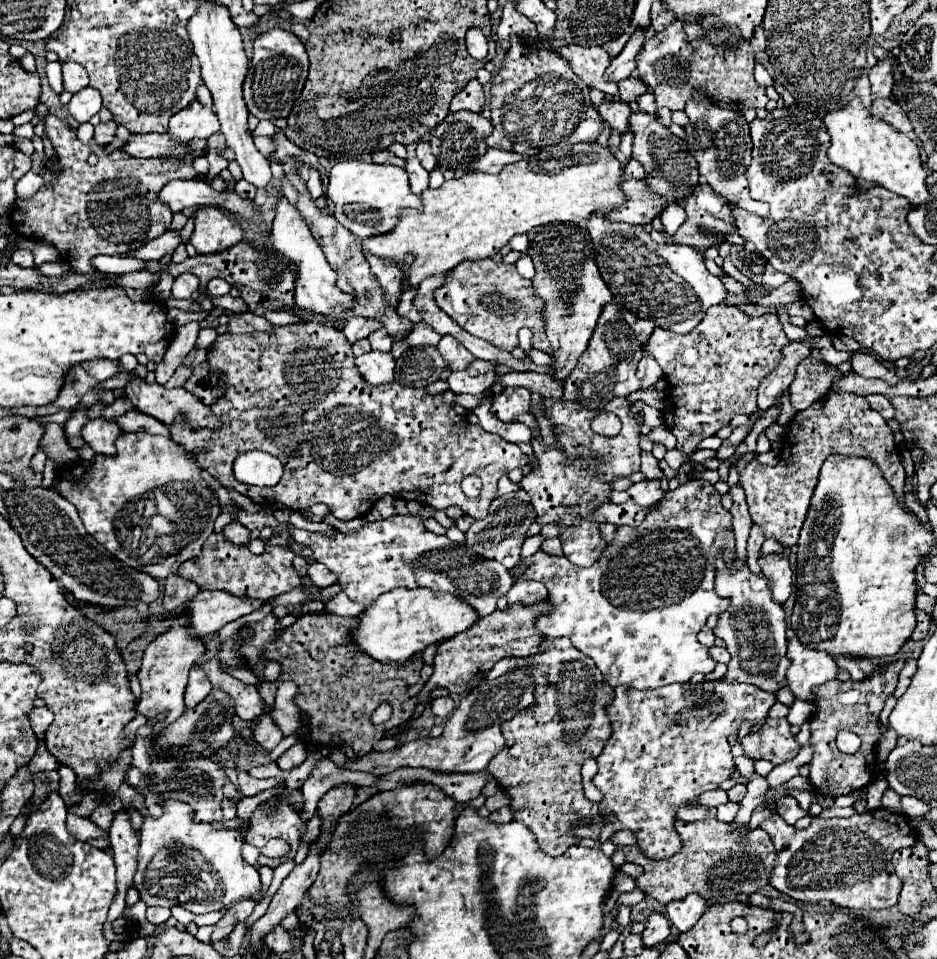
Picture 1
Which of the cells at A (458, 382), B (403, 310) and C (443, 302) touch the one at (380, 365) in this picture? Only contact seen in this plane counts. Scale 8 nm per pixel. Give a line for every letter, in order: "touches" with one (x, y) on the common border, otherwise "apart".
A: apart
B: apart
C: apart

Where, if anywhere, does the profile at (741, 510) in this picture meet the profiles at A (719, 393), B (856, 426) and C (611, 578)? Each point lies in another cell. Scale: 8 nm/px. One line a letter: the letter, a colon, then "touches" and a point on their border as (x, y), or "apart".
A: apart
B: touches (746, 503)
C: touches (733, 533)

